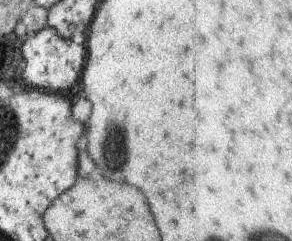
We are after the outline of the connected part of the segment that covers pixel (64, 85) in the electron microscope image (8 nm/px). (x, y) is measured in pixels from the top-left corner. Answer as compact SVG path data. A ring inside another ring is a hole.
M45 26L32 35L28 35L22 44L20 64L22 78L27 85L35 89L67 94L71 84L80 76L85 55L85 45L75 44L71 39L65 40L53 28Z

